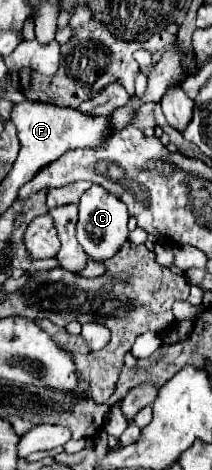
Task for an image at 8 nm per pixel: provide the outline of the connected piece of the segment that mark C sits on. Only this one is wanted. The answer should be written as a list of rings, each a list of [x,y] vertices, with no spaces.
[[[92,186],[82,198],[80,198],[80,218],[76,224],[78,242],[82,244],[84,252],[92,262],[104,262],[112,258],[120,246],[128,240],[128,210],[122,200],[112,196],[100,186]]]

